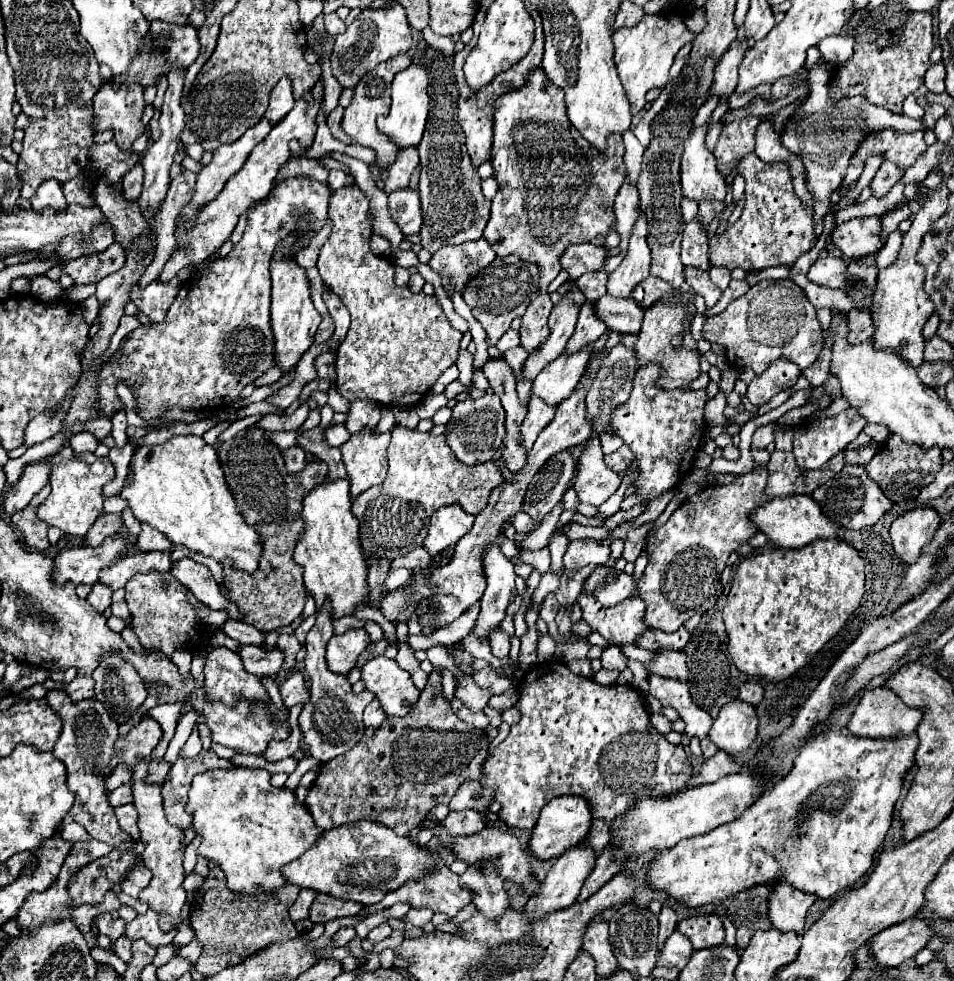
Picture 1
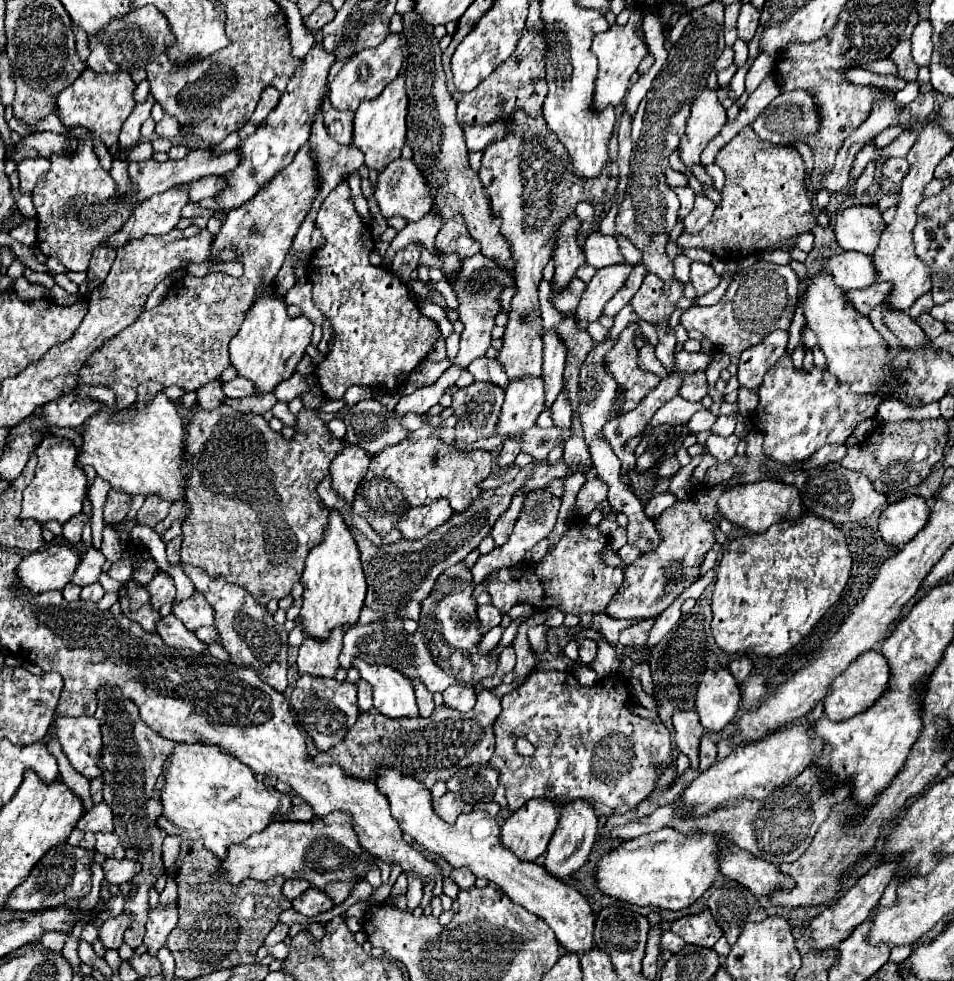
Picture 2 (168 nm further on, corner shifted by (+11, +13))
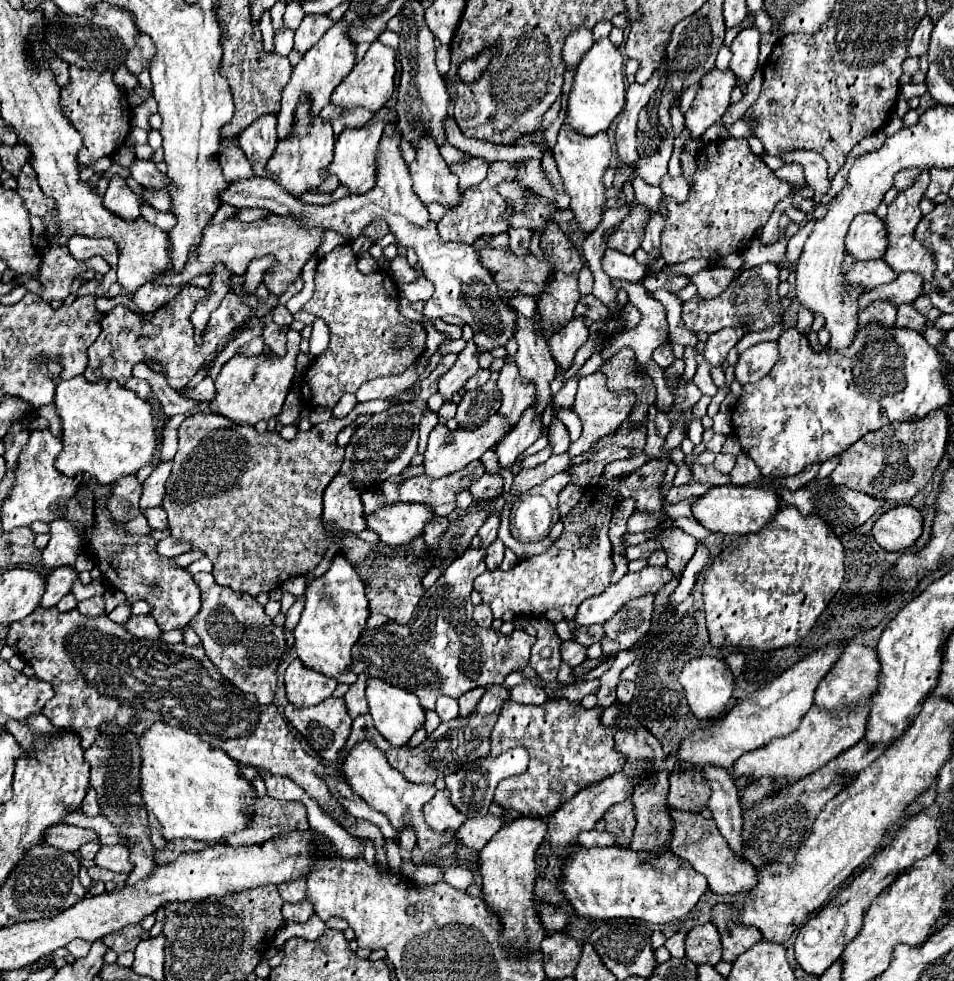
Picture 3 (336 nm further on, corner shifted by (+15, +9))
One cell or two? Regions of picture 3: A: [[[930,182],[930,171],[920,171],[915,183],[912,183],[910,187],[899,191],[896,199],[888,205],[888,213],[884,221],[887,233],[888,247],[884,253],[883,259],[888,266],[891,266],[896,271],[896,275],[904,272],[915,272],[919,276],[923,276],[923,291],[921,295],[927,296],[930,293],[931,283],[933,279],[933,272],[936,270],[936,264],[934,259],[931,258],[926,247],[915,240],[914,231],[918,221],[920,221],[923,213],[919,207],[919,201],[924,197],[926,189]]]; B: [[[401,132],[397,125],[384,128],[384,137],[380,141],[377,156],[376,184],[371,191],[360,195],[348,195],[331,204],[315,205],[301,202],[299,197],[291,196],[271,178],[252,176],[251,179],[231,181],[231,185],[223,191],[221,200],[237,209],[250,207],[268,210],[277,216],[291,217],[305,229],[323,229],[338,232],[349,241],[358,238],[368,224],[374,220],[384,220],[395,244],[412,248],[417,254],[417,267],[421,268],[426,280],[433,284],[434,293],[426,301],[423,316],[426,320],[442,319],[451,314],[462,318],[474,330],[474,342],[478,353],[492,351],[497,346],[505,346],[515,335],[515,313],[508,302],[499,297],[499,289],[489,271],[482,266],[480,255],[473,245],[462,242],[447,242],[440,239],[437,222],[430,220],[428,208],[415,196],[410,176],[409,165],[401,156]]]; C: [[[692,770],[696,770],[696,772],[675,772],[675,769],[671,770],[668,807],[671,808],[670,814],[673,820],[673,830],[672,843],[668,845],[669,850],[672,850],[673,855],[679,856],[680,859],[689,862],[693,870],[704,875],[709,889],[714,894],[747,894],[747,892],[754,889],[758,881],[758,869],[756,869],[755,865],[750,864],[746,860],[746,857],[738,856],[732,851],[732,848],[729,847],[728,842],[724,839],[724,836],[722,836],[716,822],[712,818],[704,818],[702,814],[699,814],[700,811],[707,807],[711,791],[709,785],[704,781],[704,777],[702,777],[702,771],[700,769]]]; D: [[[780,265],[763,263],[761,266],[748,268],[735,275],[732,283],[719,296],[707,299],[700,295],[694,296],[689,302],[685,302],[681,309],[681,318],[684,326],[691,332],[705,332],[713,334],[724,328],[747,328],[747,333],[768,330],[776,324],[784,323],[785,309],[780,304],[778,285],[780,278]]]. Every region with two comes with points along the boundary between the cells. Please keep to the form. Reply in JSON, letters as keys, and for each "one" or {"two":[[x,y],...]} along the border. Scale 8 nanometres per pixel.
{"A":"one","B":"one","C":{"two":[[671,809],[685,810],[698,813]]},"D":"one"}

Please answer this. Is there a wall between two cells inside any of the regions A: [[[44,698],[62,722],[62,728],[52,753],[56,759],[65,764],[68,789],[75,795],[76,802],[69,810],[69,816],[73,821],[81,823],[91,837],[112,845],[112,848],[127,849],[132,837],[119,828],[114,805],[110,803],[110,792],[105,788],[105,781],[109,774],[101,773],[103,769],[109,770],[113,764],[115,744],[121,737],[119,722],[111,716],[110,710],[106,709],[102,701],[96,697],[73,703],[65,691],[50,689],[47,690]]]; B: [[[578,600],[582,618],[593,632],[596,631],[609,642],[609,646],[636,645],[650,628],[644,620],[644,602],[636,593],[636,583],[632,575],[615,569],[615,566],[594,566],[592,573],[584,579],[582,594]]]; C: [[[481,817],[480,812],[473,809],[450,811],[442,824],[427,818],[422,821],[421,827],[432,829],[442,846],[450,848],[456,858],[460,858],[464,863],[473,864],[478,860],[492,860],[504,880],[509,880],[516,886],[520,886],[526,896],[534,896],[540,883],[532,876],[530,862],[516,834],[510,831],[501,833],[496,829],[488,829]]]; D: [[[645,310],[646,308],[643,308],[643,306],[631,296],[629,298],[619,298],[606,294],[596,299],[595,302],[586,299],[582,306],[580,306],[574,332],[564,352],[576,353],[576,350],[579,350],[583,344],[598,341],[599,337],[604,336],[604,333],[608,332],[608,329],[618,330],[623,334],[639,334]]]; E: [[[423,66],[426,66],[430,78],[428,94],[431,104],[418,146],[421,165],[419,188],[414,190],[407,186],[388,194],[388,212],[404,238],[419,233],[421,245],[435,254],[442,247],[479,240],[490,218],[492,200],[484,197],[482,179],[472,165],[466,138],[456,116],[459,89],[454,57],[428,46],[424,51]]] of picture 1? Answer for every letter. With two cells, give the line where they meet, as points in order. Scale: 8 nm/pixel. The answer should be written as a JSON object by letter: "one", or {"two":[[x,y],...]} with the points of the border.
{"A":"one","B":{"two":[[635,593],[610,606],[605,606],[598,602],[590,594],[582,594]]},"C":{"two":[[442,824],[443,829],[451,837],[468,836],[485,827]]},"D":{"two":[[594,302],[594,308],[608,328]]},"E":{"two":[[418,189],[422,216],[419,232]]}}

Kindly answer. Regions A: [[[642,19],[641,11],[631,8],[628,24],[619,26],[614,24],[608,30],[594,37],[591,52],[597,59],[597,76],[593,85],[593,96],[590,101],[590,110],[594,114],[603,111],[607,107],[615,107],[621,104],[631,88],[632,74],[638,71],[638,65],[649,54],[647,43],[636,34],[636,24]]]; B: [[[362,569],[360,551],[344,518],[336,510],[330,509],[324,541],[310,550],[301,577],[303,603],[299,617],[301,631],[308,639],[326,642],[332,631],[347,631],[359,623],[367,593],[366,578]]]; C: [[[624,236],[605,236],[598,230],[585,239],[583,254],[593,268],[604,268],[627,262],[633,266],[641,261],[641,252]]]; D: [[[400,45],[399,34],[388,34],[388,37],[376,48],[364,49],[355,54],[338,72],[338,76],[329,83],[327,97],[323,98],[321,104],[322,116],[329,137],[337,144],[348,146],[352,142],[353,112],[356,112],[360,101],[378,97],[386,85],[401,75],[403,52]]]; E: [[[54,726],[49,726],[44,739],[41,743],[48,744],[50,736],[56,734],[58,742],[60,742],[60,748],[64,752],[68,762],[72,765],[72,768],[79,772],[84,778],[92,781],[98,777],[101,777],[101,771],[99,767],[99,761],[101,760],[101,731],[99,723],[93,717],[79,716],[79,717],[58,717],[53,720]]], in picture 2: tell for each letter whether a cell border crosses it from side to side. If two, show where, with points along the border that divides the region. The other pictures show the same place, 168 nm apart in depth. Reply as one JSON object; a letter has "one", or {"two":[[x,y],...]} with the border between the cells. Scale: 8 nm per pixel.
{"A":"one","B":"one","C":{"two":[[615,235],[617,246],[625,261]]},"D":{"two":[[327,96],[335,109],[348,110],[352,113]]},"E":"one"}

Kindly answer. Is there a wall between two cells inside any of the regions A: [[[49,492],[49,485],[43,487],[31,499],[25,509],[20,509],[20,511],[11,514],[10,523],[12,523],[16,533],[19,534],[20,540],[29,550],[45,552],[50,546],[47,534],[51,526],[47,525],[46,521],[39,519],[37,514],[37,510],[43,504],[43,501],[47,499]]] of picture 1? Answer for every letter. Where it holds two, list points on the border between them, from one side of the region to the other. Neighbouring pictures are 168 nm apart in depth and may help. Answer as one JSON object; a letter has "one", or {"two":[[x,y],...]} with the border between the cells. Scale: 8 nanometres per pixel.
{"A":"one"}

